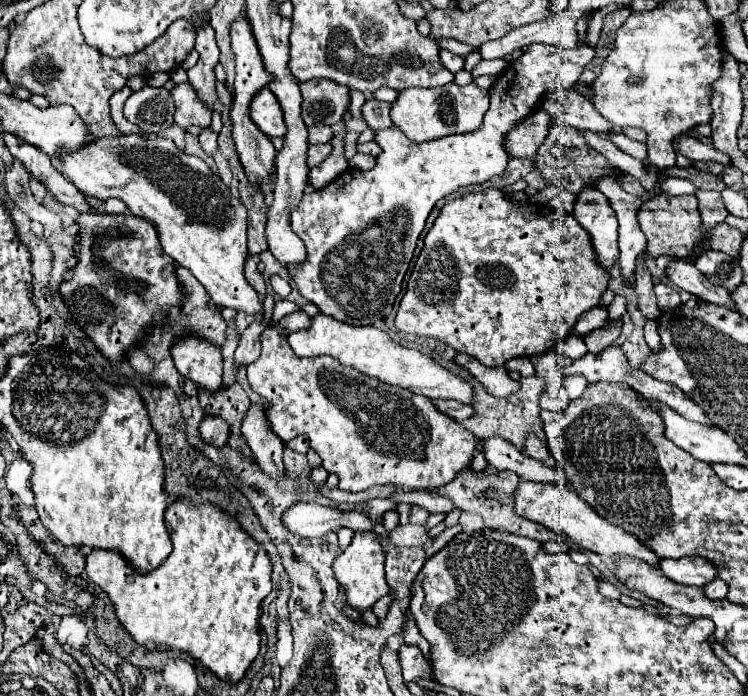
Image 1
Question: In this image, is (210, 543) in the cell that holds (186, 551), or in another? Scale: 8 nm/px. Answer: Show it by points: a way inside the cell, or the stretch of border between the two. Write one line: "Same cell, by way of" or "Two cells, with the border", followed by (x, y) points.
Same cell, by way of (191, 554)

